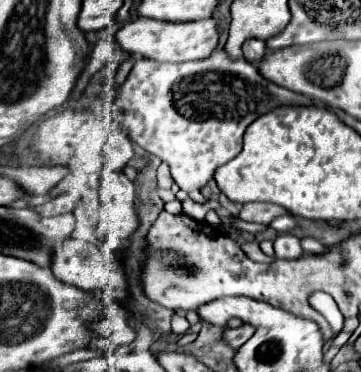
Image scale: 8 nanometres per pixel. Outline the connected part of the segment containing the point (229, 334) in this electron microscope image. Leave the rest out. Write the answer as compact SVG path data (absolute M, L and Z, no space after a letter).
M243 324L243 326L239 326L239 328L227 328L225 330L225 342L231 346L231 348L239 348L243 342L247 342L247 338L251 338L251 334L255 332L255 328L253 326L249 326L249 324Z

